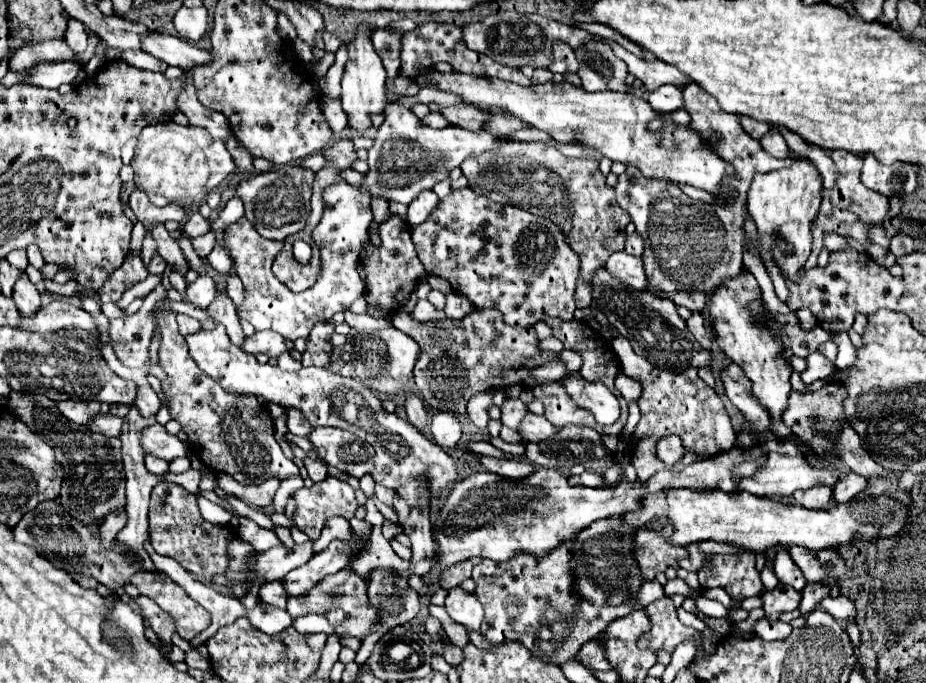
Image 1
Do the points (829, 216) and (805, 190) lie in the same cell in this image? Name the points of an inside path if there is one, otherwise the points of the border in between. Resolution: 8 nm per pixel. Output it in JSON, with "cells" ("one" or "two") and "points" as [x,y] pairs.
{"cells":"two","points":[[803,269],[808,256],[810,256],[813,240],[811,227],[819,214],[823,189]]}

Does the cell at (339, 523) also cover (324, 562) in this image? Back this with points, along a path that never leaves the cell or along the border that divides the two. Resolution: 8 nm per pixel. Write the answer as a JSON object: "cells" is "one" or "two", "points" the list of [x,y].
{"cells":"two","points":[[315,553],[323,552],[333,541],[347,543],[349,539],[353,538]]}

